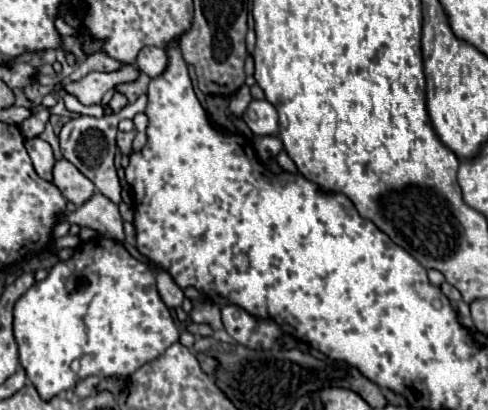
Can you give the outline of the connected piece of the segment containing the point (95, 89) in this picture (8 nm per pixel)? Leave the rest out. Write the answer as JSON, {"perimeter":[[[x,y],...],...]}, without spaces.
{"perimeter":[[[121,65],[115,71],[95,71],[89,73],[85,79],[77,83],[68,83],[63,89],[71,95],[75,95],[83,105],[93,105],[99,103],[105,91],[117,87],[123,81],[137,81],[139,79],[139,69],[135,65]]]}

